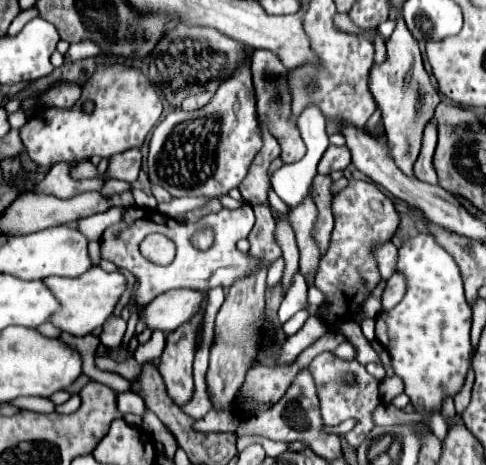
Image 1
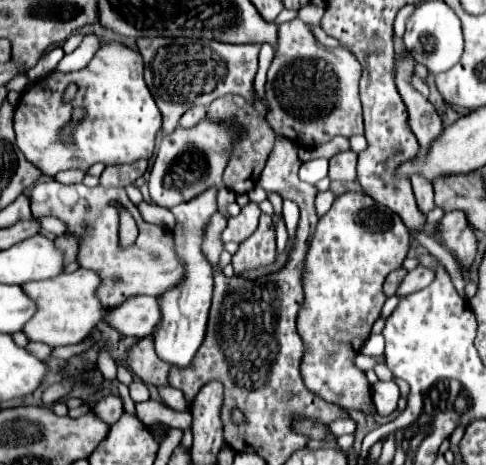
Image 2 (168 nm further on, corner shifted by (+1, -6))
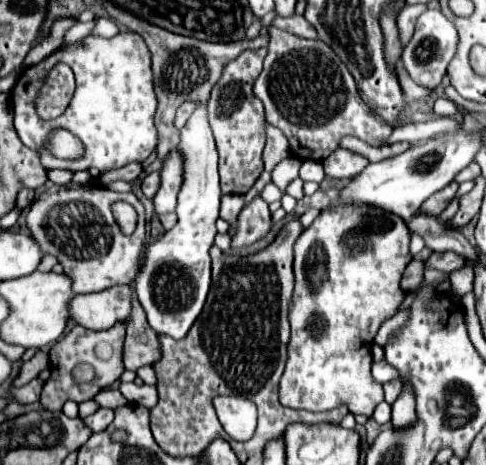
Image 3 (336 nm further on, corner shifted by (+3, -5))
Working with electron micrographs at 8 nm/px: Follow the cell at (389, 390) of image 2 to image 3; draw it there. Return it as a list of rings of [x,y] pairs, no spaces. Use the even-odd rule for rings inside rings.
[[[381,402],[377,408],[375,408],[375,412],[373,412],[373,416],[371,416],[377,424],[387,424],[389,420],[391,420],[391,406],[387,404],[387,402]]]

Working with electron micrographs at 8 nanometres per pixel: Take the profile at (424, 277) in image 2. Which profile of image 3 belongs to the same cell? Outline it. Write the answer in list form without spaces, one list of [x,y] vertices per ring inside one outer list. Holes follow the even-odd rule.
[[[449,250],[449,252],[441,252],[441,254],[433,252],[431,258],[425,262],[425,266],[427,268],[439,268],[439,270],[445,270],[445,272],[453,272],[453,270],[461,268],[465,262],[467,260],[461,254]]]

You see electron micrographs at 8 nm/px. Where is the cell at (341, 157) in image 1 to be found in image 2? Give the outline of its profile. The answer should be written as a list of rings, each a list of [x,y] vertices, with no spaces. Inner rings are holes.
[[[343,151],[329,159],[329,179],[331,181],[353,181],[357,177],[355,173],[357,165],[357,153]]]

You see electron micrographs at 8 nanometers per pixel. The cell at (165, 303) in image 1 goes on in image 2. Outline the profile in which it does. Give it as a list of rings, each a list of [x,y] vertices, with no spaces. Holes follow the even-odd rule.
[[[139,295],[119,307],[107,309],[103,321],[127,337],[155,337],[161,323],[161,307],[155,297]]]

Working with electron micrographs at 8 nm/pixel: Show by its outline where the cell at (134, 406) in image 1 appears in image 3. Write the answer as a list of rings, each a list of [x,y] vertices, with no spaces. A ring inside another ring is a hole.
[[[99,408],[95,414],[87,416],[83,422],[85,422],[85,426],[91,428],[93,432],[101,432],[101,430],[105,430],[105,428],[113,422],[113,410],[109,410],[109,408]]]

